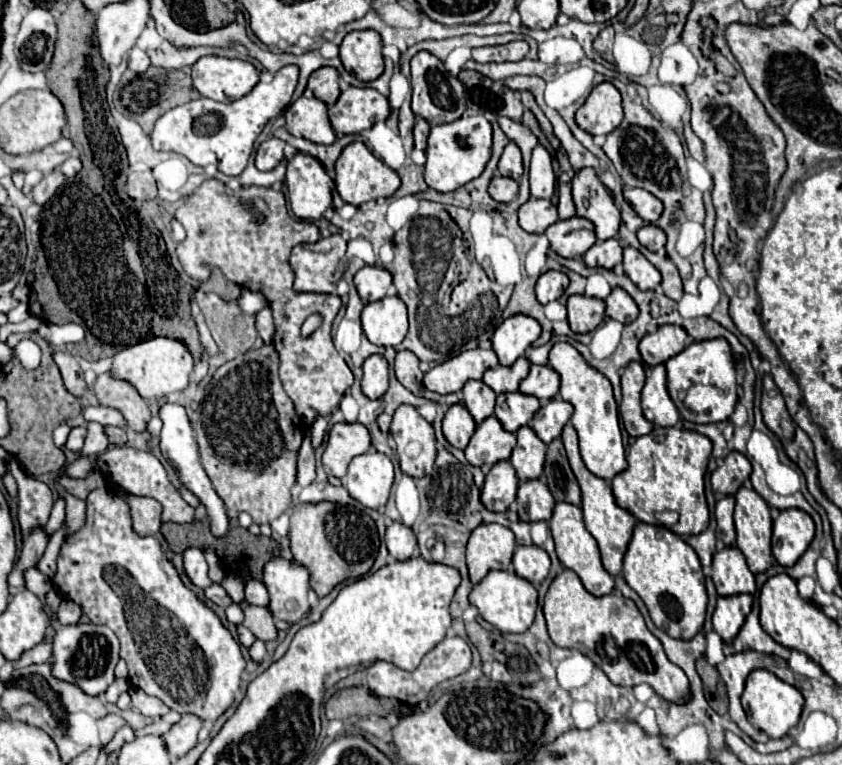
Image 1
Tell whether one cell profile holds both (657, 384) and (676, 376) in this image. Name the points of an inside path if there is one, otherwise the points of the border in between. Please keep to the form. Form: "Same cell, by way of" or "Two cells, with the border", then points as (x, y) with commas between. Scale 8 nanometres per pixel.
Two cells, with the border (665, 364), (667, 372), (667, 389), (669, 390), (669, 395), (671, 396), (673, 403), (675, 403), (677, 409), (679, 410), (681, 419)

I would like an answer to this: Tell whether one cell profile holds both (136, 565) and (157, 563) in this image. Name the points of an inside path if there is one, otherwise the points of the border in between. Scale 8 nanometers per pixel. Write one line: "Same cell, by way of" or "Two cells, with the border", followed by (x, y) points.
Same cell, by way of (142, 556)

